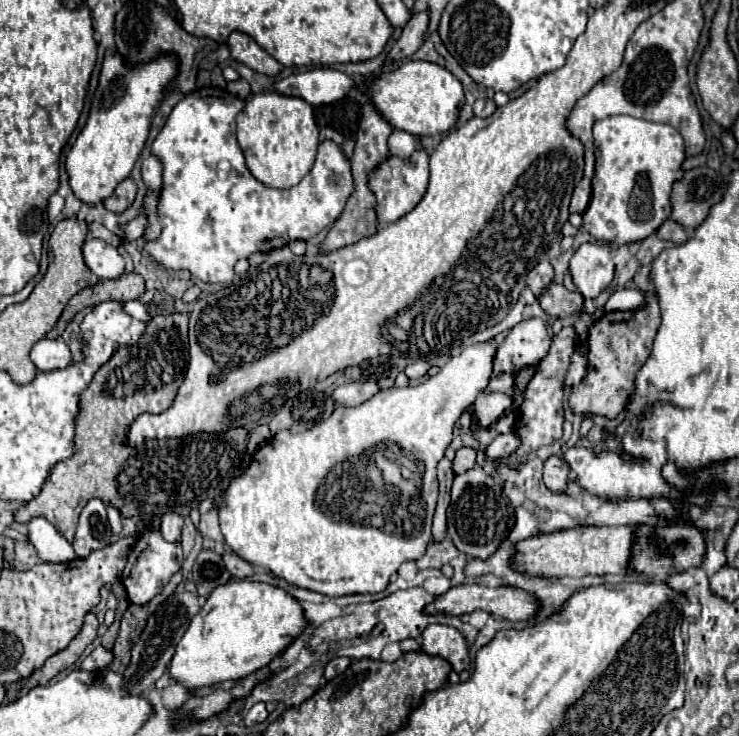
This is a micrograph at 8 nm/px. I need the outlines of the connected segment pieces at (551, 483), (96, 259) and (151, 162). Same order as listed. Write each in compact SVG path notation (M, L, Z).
M553 455L545 461L545 469L543 469L543 481L545 485L555 491L555 493L563 493L567 489L567 477L569 477L569 467L567 463Z
M87 239L83 243L83 259L99 279L117 279L125 269L125 261L119 251L101 239Z
M149 155L149 157L143 159L141 175L143 175L145 185L151 191L161 191L161 185L163 185L163 163L161 163L161 159L157 155Z

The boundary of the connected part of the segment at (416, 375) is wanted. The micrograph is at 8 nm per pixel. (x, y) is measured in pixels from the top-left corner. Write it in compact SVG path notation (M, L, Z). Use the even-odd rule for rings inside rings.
M415 361L415 363L405 367L405 375L409 379L421 379L423 375L427 375L427 371L429 371L429 363L427 361Z

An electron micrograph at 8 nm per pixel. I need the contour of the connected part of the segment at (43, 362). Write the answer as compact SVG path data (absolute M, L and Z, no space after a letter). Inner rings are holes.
M41 339L31 349L31 361L39 371L51 371L55 365L67 367L71 363L71 353L65 341L61 339Z

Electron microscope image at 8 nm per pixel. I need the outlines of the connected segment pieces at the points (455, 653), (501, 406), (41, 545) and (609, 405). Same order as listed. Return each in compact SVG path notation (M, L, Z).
M429 625L423 631L421 651L447 659L455 673L467 671L471 663L465 635L451 625Z
M481 393L473 407L481 427L491 427L513 403L513 393Z
M43 517L29 521L29 543L47 563L69 563L77 559L73 545Z
M647 291L645 293L645 305L635 309L635 311L615 311L615 313L603 313L601 319L597 319L591 327L589 327L589 335L583 341L585 347L585 359L587 359L587 375L583 377L583 381L579 385L575 385L571 389L571 397L569 397L569 409L575 415L601 415L607 419L615 419L631 401L633 393L635 393L635 375L639 371L639 363L643 363L643 355L649 355L651 349L651 341L657 335L659 329L659 303L657 297Z

